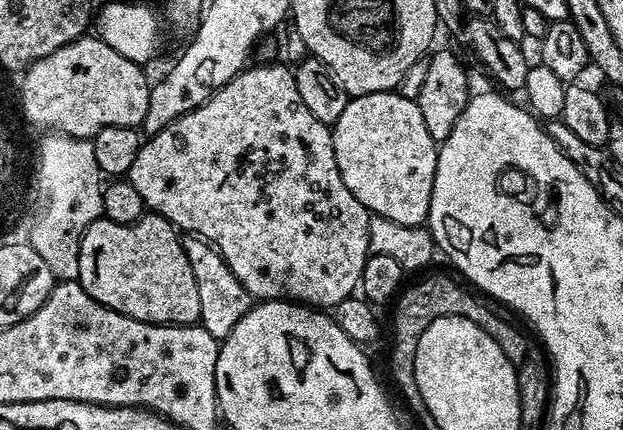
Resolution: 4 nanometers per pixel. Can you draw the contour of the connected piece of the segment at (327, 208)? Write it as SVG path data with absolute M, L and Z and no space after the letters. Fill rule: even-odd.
M283 63L253 65L244 68L232 81L225 83L225 87L221 87L208 101L201 103L201 107L173 119L173 123L161 127L157 135L147 137L140 144L137 159L133 159L133 167L129 167L125 179L133 183L133 188L140 193L144 206L150 212L164 217L176 230L202 237L215 246L216 251L225 259L229 271L237 275L237 283L241 283L241 287L249 291L251 298L259 301L294 301L327 311L359 289L359 280L371 253L369 227L372 214L354 198L352 191L345 187L341 171L337 167L337 159L334 158L332 130L325 123L321 123L321 119L313 119L309 107L305 107L305 102L297 91L294 72Z

